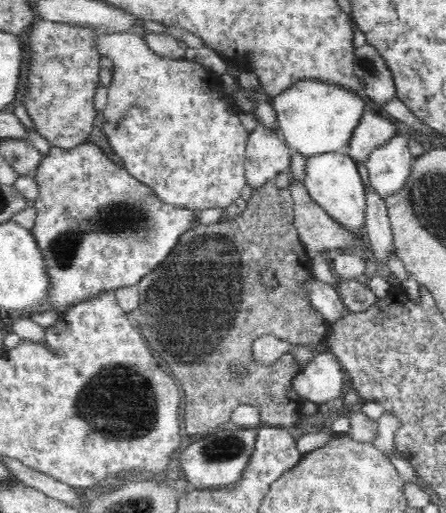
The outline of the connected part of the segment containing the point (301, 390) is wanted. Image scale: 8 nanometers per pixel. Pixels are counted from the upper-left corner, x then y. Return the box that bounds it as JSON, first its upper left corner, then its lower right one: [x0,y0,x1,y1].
[291,350,343,406]

